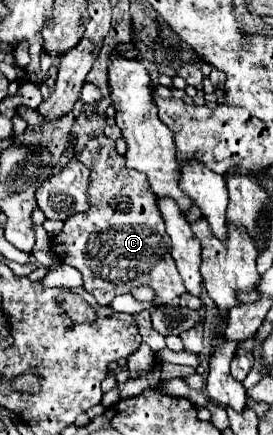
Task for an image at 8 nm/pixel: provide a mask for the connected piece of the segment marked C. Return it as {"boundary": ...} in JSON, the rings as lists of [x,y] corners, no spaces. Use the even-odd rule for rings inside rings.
{"boundary":[[[97,136],[81,150],[79,160],[89,166],[89,210],[71,216],[63,230],[51,238],[51,250],[63,264],[83,274],[85,290],[107,306],[115,296],[127,294],[137,286],[149,286],[155,292],[155,306],[165,306],[185,292],[175,260],[169,252],[169,236],[159,212],[155,194],[141,172],[125,168],[123,156],[117,154],[115,142]]]}

